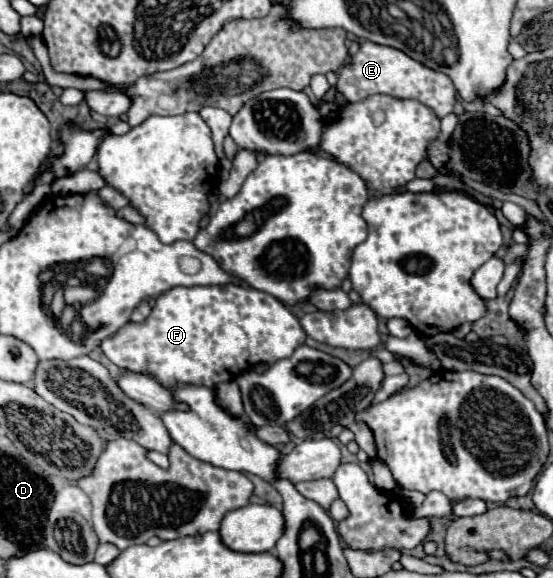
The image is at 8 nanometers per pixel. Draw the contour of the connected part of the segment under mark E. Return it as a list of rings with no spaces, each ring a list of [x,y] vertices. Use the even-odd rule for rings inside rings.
[[[363,41],[361,49],[351,57],[349,65],[343,65],[339,69],[337,85],[335,85],[335,89],[331,87],[323,95],[323,101],[333,103],[335,93],[341,93],[345,97],[345,101],[363,101],[365,97],[375,95],[375,93],[393,95],[397,99],[417,99],[417,101],[429,105],[439,117],[445,117],[447,113],[451,113],[453,105],[457,101],[455,85],[451,83],[451,79],[445,73],[425,67],[423,63],[411,59],[409,55],[405,55],[403,51],[399,51],[395,47],[385,47],[385,45],[371,43],[371,41]]]

